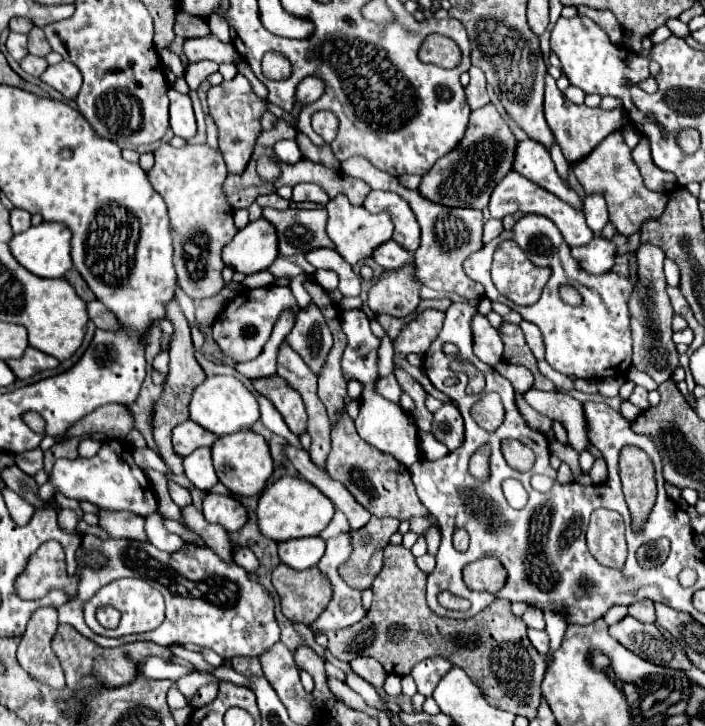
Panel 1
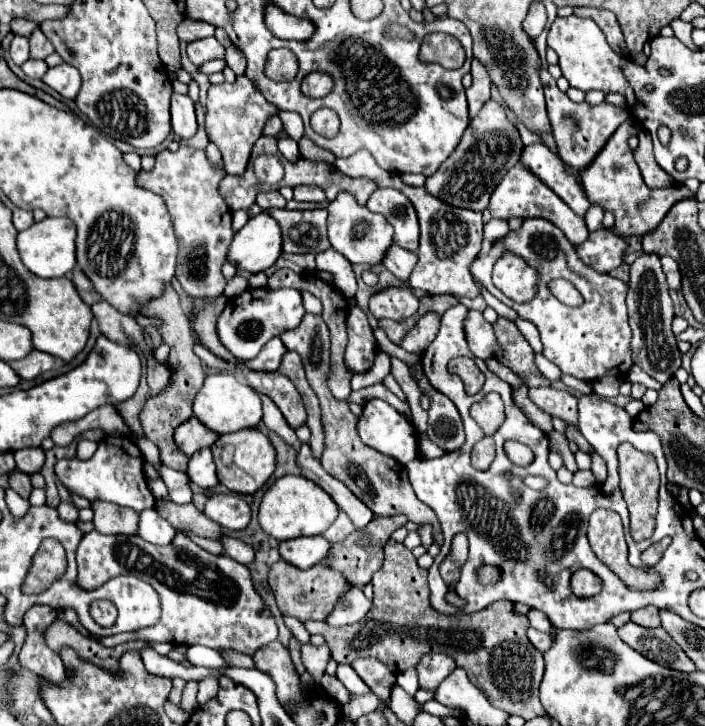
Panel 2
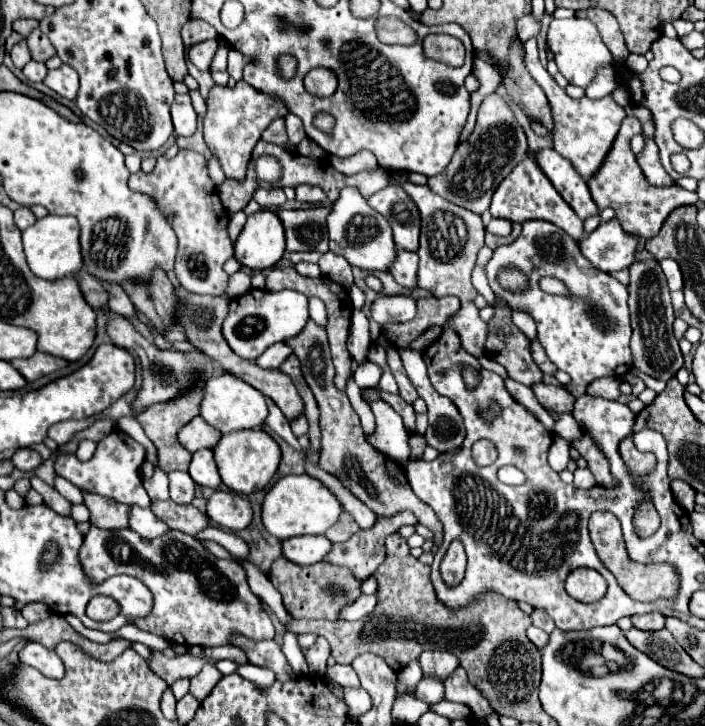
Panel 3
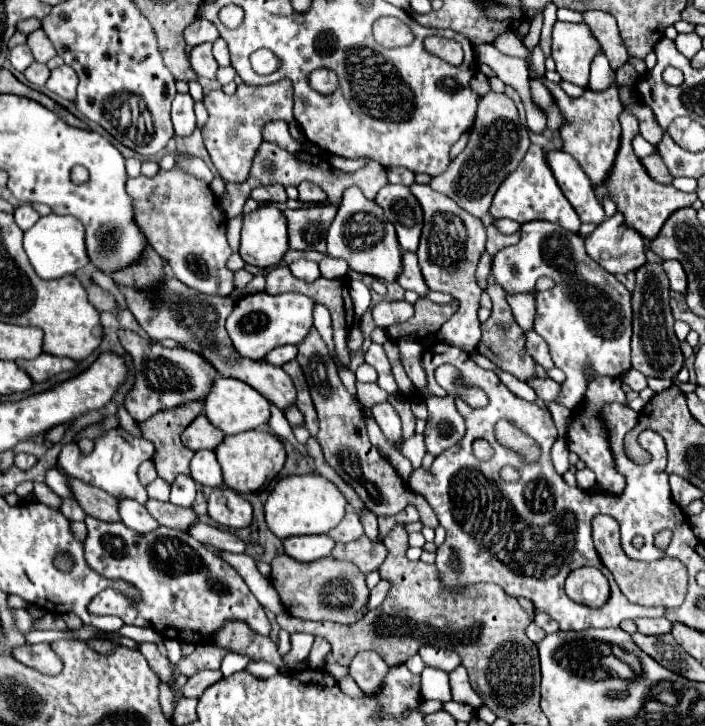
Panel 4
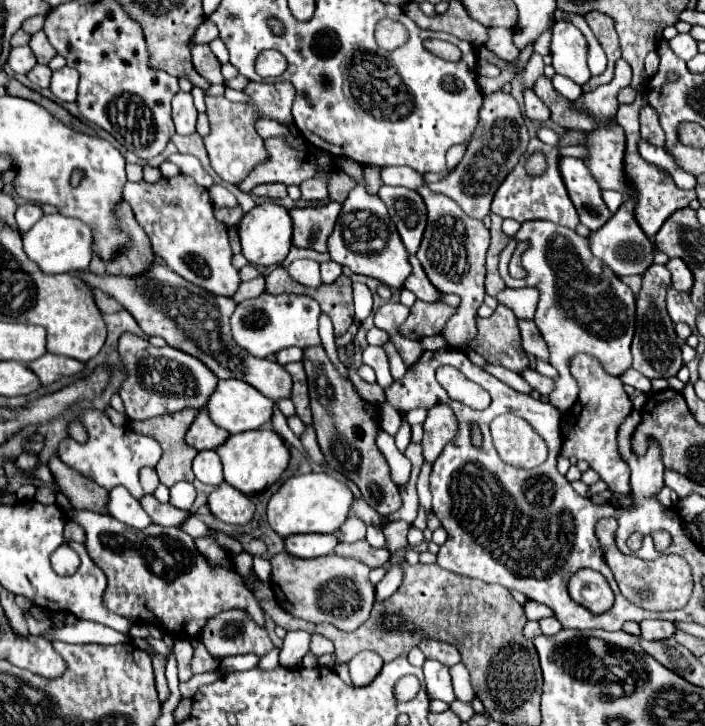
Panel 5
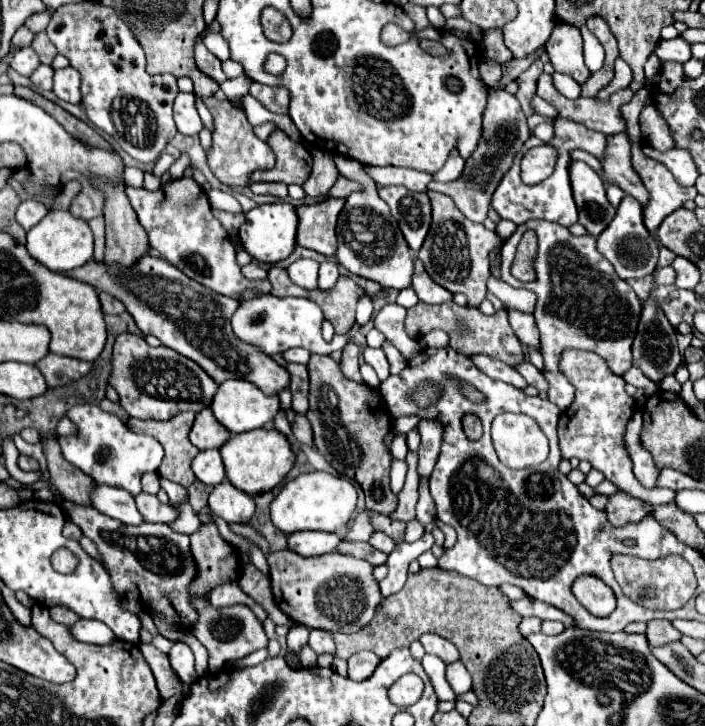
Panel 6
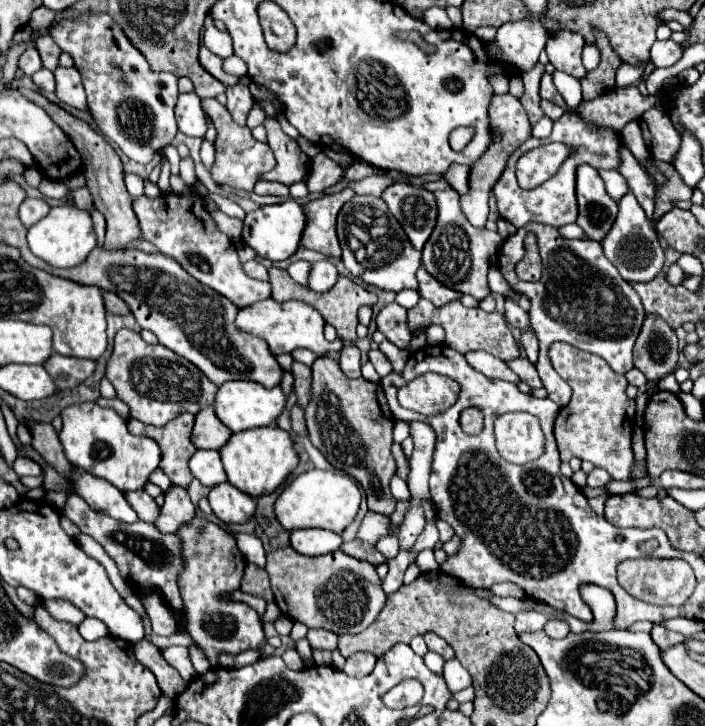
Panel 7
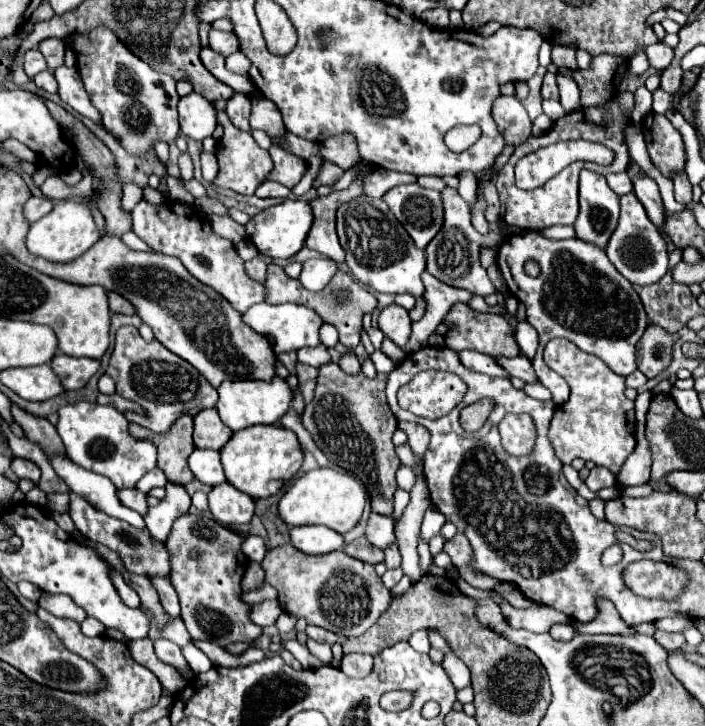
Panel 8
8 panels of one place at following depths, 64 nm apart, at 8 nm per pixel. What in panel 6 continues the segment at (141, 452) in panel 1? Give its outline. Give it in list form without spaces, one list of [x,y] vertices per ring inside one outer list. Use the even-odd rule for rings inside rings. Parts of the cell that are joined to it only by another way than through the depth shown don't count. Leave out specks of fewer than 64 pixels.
[[[160,478],[160,486],[166,490],[166,494],[170,496],[170,502],[172,504],[180,504],[180,502],[188,502],[188,490],[184,488],[184,486],[180,486],[180,484],[174,484],[174,482],[170,482],[170,480],[164,480],[164,478]]]

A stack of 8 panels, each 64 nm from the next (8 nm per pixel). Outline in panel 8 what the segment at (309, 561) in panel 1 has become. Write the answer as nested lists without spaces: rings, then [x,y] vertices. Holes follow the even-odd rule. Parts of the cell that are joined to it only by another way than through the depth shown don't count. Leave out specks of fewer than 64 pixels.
[[[324,526],[290,528],[290,538],[292,544],[304,554],[328,554],[344,546],[342,536]]]

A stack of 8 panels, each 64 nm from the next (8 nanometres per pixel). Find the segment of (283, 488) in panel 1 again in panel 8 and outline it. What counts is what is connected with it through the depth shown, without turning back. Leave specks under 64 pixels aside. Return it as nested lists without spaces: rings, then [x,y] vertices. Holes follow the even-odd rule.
[[[316,468],[300,476],[280,498],[278,502],[278,514],[288,524],[288,528],[294,526],[308,526],[308,524],[322,524],[338,534],[346,534],[350,528],[356,526],[358,518],[362,516],[366,502],[366,490],[364,484],[358,482],[350,474],[340,474],[332,468]]]

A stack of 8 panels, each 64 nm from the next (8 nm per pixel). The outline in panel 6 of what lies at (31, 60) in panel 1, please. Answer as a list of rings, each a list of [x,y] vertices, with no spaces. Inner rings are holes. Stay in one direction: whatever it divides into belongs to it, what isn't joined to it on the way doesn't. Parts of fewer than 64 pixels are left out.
[[[40,64],[40,66],[30,74],[30,80],[34,82],[34,86],[40,86],[42,90],[50,90],[50,88],[52,88],[52,74],[54,74],[54,70],[52,70],[50,66]]]

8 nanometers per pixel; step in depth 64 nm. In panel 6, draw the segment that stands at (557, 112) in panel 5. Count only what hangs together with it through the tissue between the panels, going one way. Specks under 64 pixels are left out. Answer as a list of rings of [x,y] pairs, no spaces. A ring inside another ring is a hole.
[[[542,74],[542,78],[538,80],[536,94],[558,110],[558,118],[574,120],[578,124],[584,124],[590,130],[598,130],[604,134],[616,134],[624,130],[624,122],[620,118],[620,106],[630,102],[634,96],[634,92],[626,88],[616,92],[610,104],[598,104],[594,98],[568,100],[554,88],[552,76],[548,74]]]

